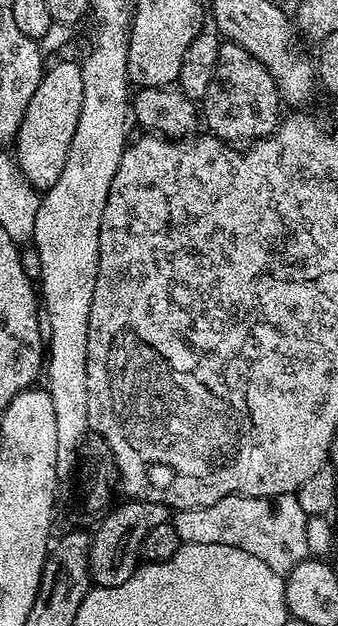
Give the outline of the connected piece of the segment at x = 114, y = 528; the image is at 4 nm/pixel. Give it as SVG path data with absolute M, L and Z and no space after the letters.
M124 500L121 506L113 505L103 518L99 519L97 530L91 531L92 543L88 553L88 563L92 573L92 582L96 586L117 586L126 584L134 576L136 567L141 565L142 540L150 528L169 521L170 511L161 502L137 502Z

